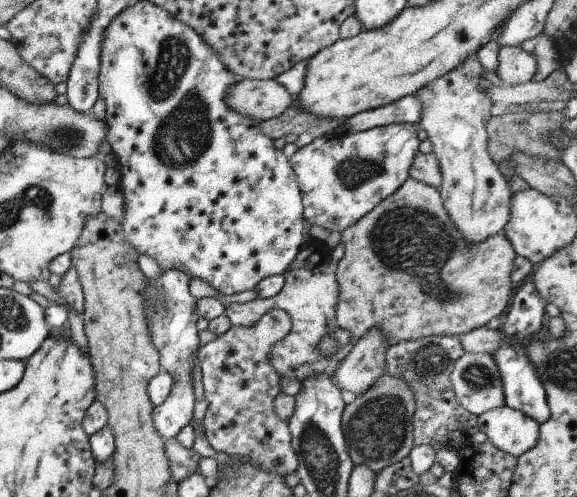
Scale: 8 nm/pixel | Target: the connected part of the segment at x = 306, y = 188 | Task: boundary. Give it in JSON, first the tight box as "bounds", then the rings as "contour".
{"bounds":[288,123,418,233],"contour":[[[394,123],[354,134],[322,135],[312,139],[309,144],[297,148],[289,157],[288,164],[295,174],[301,192],[306,225],[316,224],[329,231],[336,230],[341,233],[363,214],[370,212],[383,198],[390,196],[408,178],[407,170],[413,156],[418,152],[417,131],[418,126]]]}

